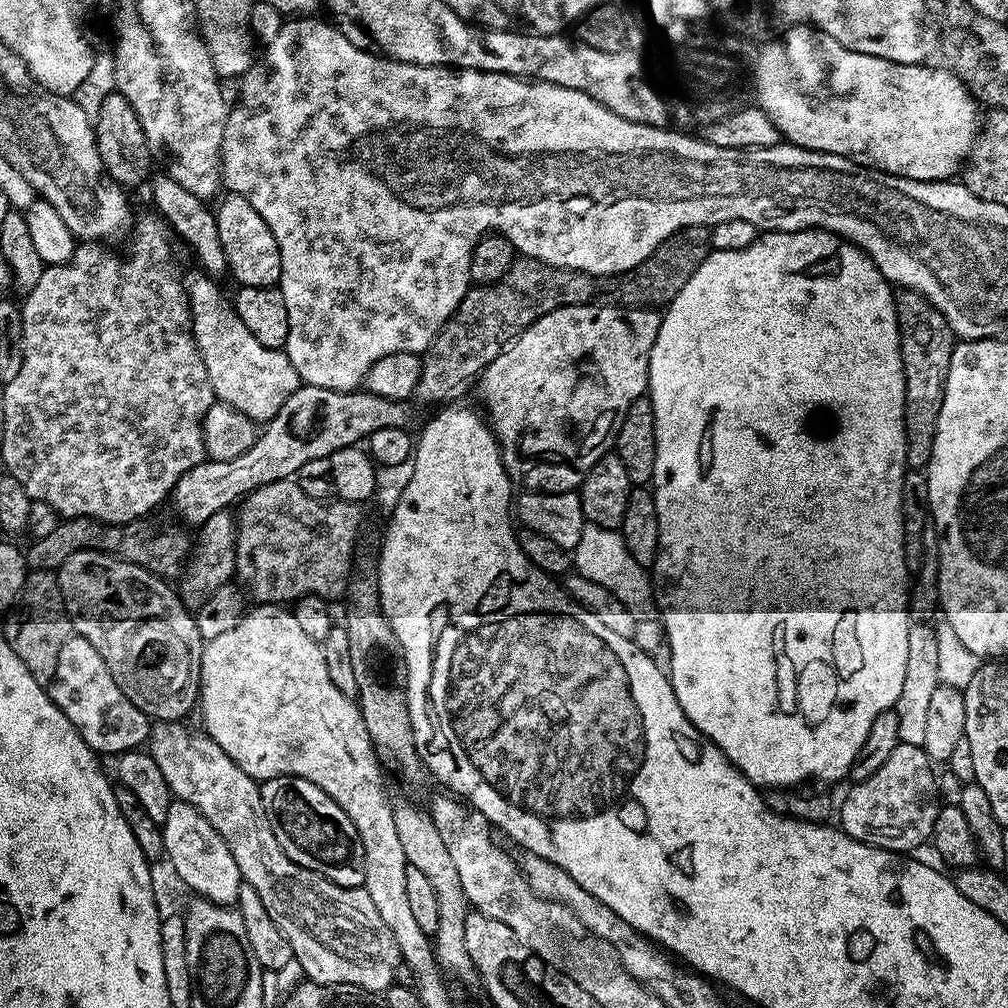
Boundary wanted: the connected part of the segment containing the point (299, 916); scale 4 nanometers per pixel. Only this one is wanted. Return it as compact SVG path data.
M180 722L153 723L146 741L146 750L154 762L158 762L158 770L162 770L166 777L173 797L200 811L226 842L241 871L243 883L254 886L262 898L262 906L266 906L266 912L290 942L293 959L297 965L300 964L303 975L316 984L354 985L373 994L387 991L395 981L397 967L402 961L394 934L379 916L374 902L370 902L370 894L364 887L338 886L322 874L298 866L298 862L291 860L282 846L278 846L274 830L270 830L270 818L260 797L260 784L250 779L207 734L201 735L200 739L194 733L187 732L184 726Z

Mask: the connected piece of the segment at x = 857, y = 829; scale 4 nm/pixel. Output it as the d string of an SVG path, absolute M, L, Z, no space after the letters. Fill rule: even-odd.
M899 744L874 774L865 780L857 780L851 786L852 789L844 796L844 801L839 801L838 816L840 812L839 827L844 833L855 840L861 840L863 844L873 844L876 848L884 848L887 852L899 852L908 854L911 848L919 844L928 844L932 839L935 818L942 807L942 800L936 797L936 776L932 773L934 762L924 753L924 749L918 745Z

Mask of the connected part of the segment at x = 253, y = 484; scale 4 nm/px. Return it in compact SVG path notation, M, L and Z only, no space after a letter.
M301 383L286 398L282 410L263 425L254 446L230 462L205 460L186 470L170 493L170 504L188 524L199 526L216 512L231 509L254 490L270 482L295 477L302 465L314 458L331 458L335 452L367 441L374 430L386 430L386 426L408 428L412 420L411 403L382 398L367 390L339 392L322 386Z

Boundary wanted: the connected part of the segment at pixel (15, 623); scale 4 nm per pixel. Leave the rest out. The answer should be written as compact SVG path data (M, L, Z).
M29 571L20 598L7 613L6 619L8 621L2 628L2 634L6 642L10 642L10 650L14 650L14 654L18 654L22 662L26 662L30 674L34 674L39 684L51 684L58 664L58 653L74 634L68 606L62 598L59 575L56 572Z

